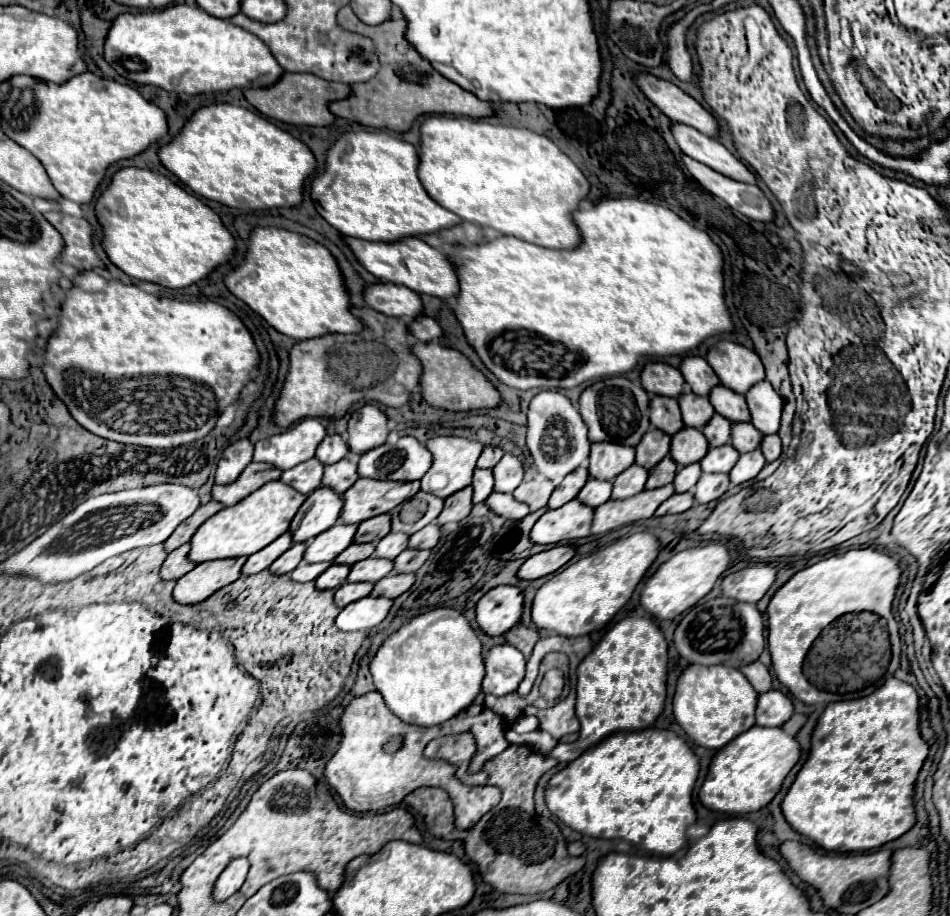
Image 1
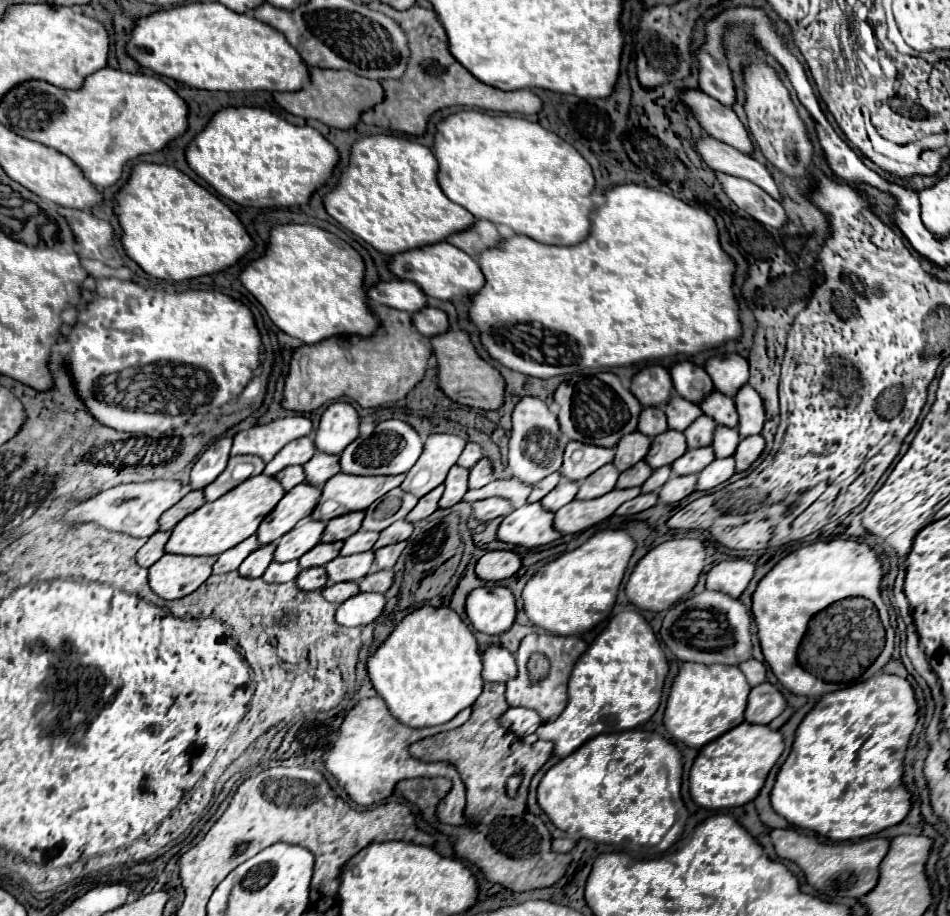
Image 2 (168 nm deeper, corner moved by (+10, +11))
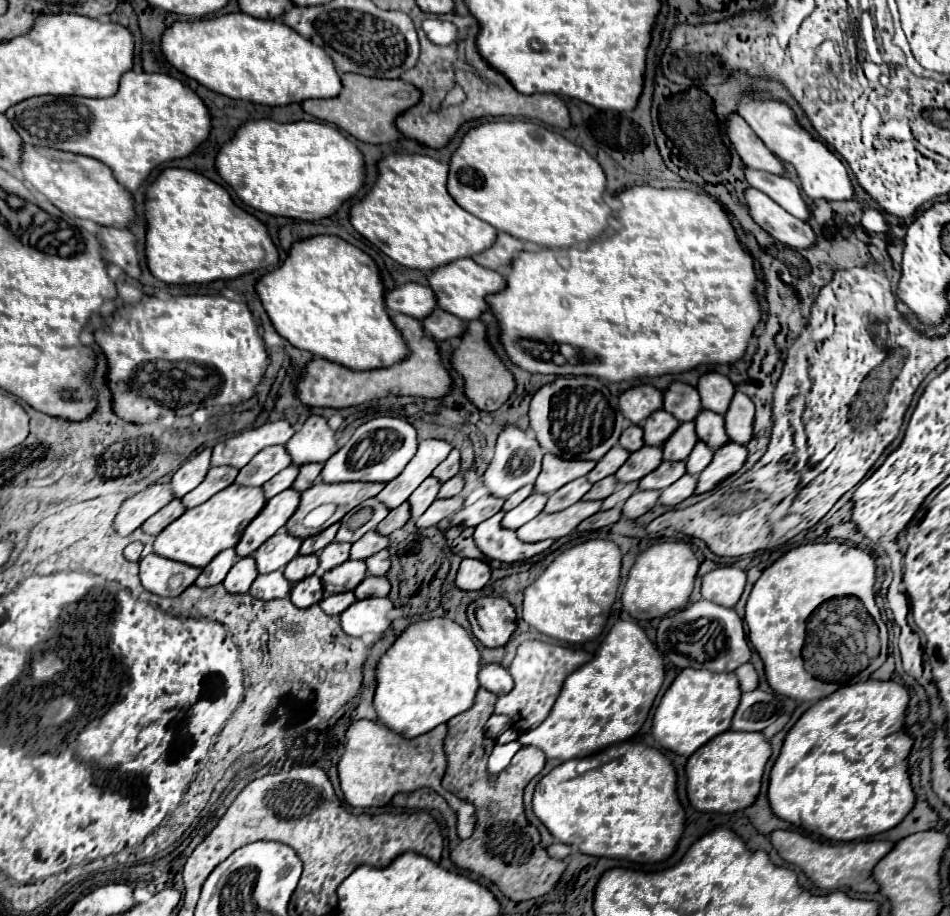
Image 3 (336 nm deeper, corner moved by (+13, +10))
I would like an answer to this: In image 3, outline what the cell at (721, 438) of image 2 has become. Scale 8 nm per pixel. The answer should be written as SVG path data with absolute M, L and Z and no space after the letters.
M697 443L689 453L689 457L685 459L685 475L693 475L693 477L699 475L699 471L703 471L707 463L711 463L711 455L713 451L705 443Z

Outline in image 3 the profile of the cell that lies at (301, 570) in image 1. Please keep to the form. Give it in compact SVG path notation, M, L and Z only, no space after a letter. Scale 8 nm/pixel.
M273 571L267 575L259 575L251 589L249 595L261 601L271 601L271 599L283 599L291 593L291 583L283 577L283 571Z

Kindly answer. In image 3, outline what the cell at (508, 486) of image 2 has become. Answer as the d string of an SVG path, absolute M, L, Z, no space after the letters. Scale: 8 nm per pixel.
M451 497L451 499L437 499L433 501L427 511L415 521L417 529L427 529L431 525L437 525L441 519L453 515L455 511L459 511L463 507L463 497Z

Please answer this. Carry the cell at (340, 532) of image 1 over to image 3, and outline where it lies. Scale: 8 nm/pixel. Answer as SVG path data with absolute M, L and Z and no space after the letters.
M279 531L273 537L269 537L255 553L253 559L257 563L257 573L265 575L277 569L283 569L291 559L297 557L301 539L295 539L293 535L287 535L287 531Z

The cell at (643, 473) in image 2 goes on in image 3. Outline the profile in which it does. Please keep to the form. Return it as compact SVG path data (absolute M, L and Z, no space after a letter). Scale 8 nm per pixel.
M611 475L611 477L607 477L607 479L601 479L599 483L595 483L593 487L591 487L591 491L587 491L585 495L583 495L583 499L587 499L587 501L601 501L601 499L605 499L607 495L611 495L611 491L617 487L617 483L615 483L615 477Z

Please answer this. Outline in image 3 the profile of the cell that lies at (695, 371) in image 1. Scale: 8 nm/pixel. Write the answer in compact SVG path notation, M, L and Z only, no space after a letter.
M673 383L665 391L663 409L667 413L671 413L679 423L693 421L695 415L699 415L699 411L701 411L697 389L691 385L685 385L685 383Z

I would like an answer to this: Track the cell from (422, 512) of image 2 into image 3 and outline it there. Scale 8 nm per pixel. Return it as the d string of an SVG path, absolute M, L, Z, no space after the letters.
M403 503L403 505L391 509L389 515L379 523L379 527L377 527L375 531L377 531L379 535L389 535L389 533L393 533L395 529L403 527L407 521L409 521L409 507L407 507L407 503Z

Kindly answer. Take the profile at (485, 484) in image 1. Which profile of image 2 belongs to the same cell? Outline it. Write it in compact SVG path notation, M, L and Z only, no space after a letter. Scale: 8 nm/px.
M452 466L444 486L446 486L446 494L442 496L440 508L448 508L454 506L456 502L460 502L464 498L464 494L468 492L468 476L470 476L470 468L462 468L462 466Z

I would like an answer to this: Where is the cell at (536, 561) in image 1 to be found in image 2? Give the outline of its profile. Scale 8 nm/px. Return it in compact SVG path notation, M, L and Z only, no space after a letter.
M496 550L484 554L476 564L476 574L482 580L504 580L522 568L524 560L514 550Z

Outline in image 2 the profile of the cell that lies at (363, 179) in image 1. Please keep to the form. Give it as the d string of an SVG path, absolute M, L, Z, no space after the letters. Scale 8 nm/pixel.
M370 134L352 144L348 166L342 170L338 184L334 186L334 190L324 194L324 208L346 230L360 236L382 254L396 254L442 242L448 234L464 230L474 220L474 216L466 208L454 204L442 194L436 182L436 158L432 150L394 134Z

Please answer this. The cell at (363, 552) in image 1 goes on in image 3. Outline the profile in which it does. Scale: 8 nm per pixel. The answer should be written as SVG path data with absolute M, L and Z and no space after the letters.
M305 555L305 557L295 557L283 571L283 575L287 577L289 583L297 583L309 575L313 575L319 567L319 559L317 555Z

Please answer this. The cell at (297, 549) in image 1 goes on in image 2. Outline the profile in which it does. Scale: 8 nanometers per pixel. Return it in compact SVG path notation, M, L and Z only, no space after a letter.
M266 544L266 546L260 546L258 550L254 550L244 562L242 566L238 568L238 572L242 576L248 576L248 578L258 578L264 574L264 570L268 568L268 564L272 562L274 558L274 550L276 550L276 544Z

